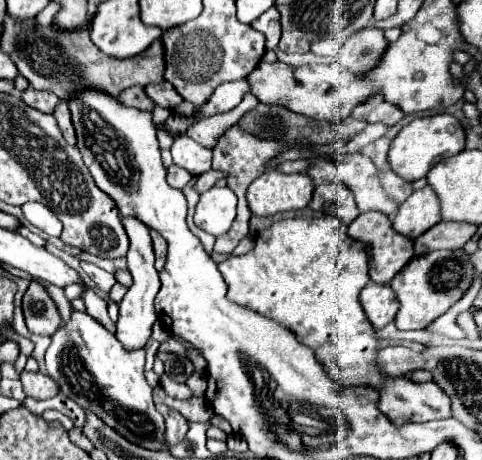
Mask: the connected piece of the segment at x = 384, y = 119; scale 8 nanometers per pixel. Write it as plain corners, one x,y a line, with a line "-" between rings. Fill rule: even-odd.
376,95
376,97
370,97
364,105
356,107
352,111
352,117
366,121
366,123
384,123
386,127
392,127
404,117
404,113
396,109
396,105
384,103
384,99

